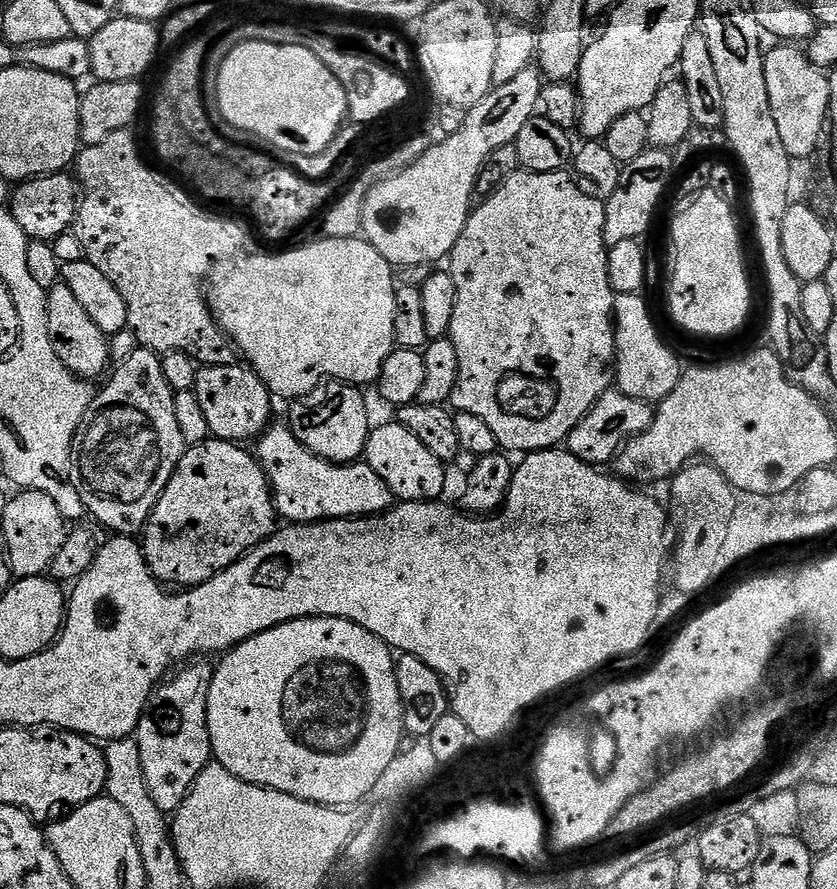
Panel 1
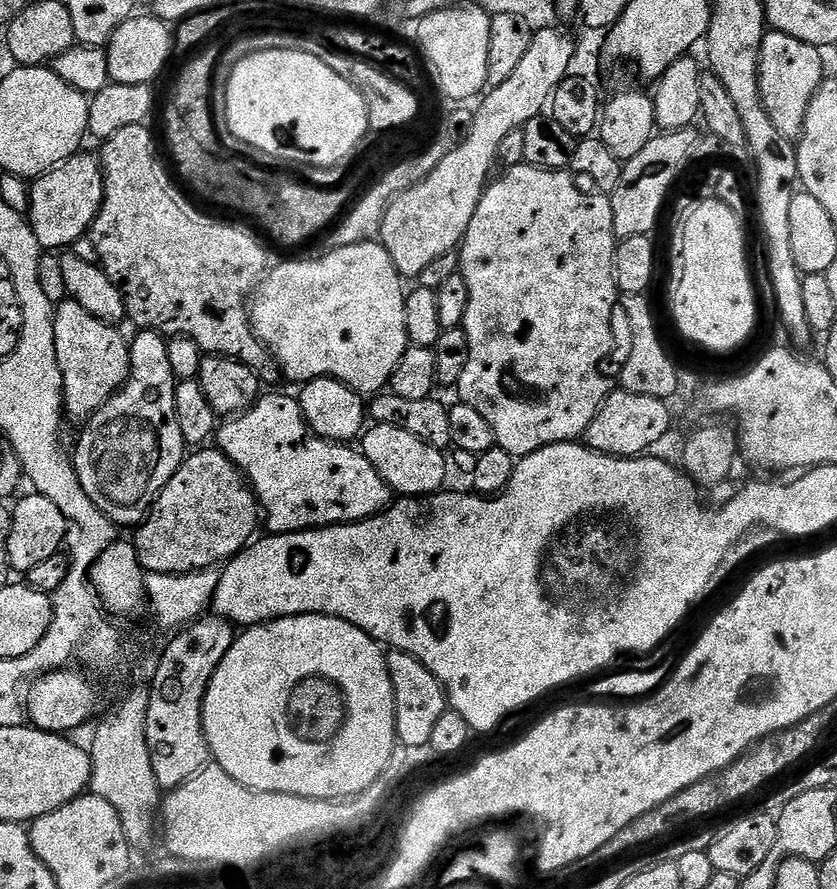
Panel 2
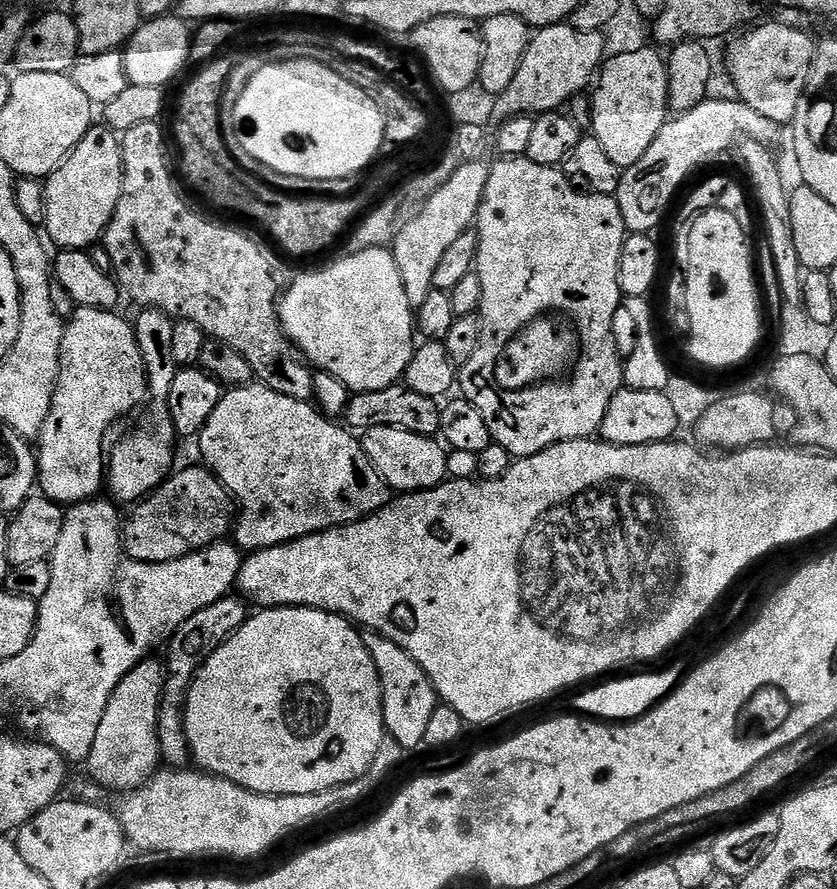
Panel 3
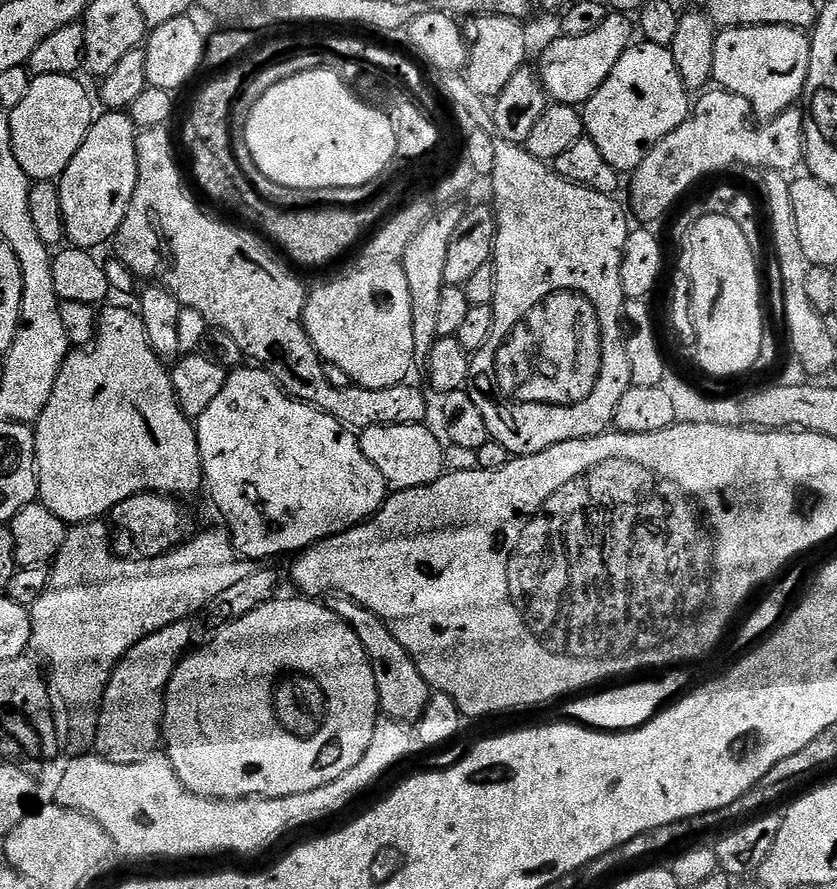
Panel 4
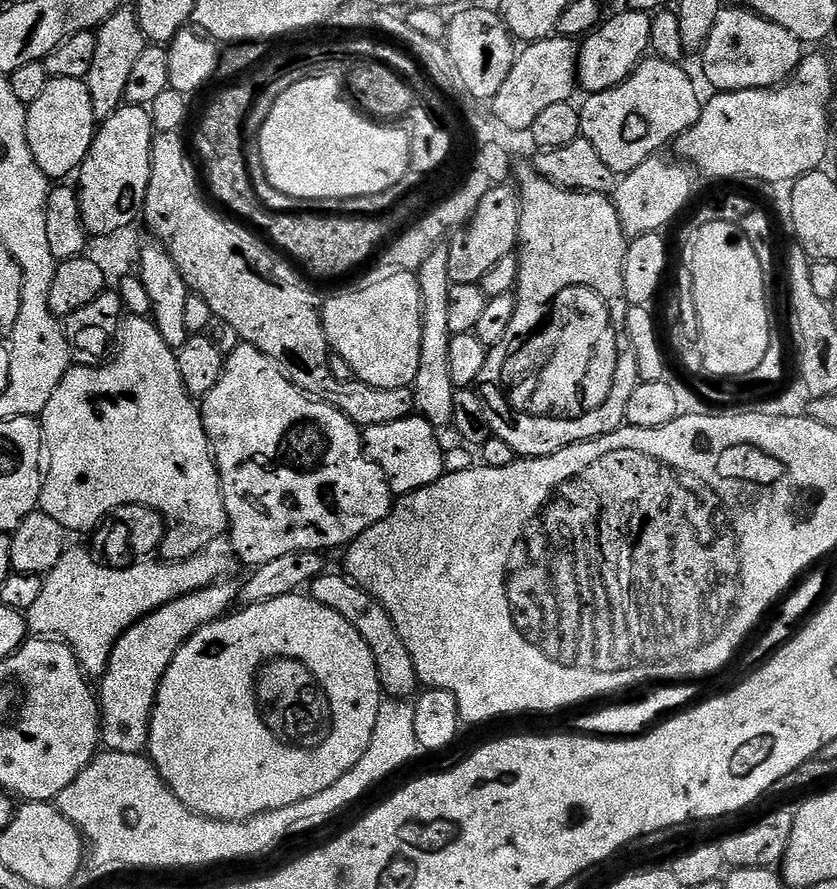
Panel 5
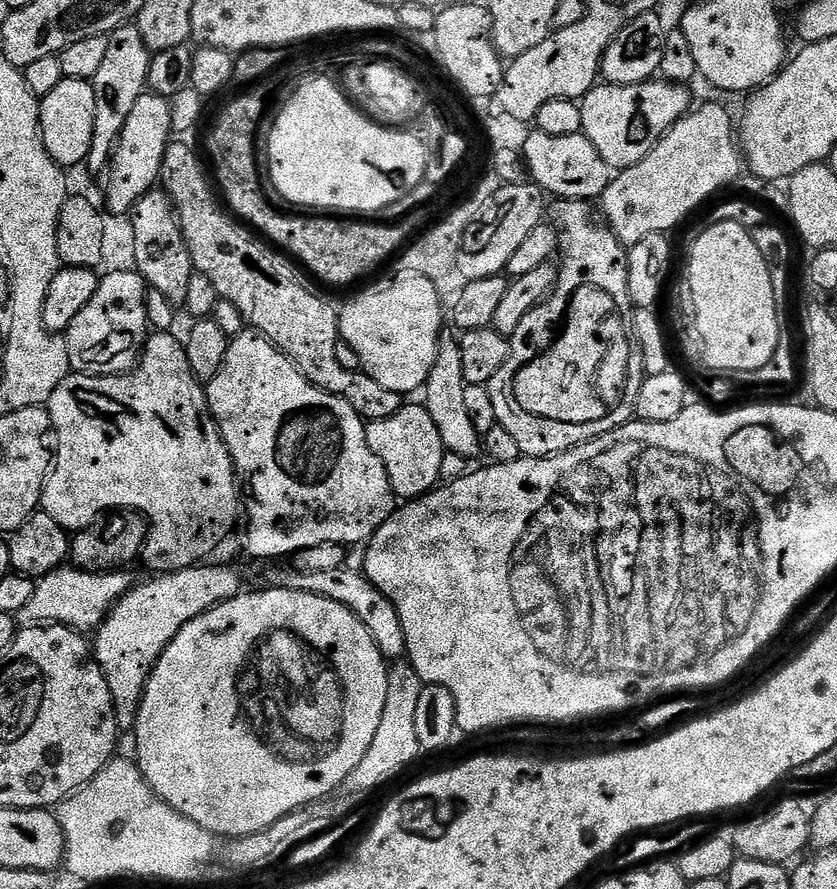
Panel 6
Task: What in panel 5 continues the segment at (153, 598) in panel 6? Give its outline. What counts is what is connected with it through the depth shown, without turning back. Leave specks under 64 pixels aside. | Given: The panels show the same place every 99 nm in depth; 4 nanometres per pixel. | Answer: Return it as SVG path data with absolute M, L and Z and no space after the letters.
M225 578L194 594L186 594L154 610L149 616L143 616L120 635L104 675L98 680L100 735L107 751L140 754L147 749L160 680L185 640L189 640L203 624L212 624L221 616L229 615L231 604L237 603L242 587L239 579L232 579Z

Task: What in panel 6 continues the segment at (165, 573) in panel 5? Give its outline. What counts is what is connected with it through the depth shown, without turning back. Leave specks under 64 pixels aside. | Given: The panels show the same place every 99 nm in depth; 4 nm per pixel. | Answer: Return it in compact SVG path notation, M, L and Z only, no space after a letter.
M75 566L55 568L49 576L39 577L34 598L30 598L30 603L27 604L23 615L28 619L27 623L32 626L40 626L47 622L48 624L62 624L66 628L75 628L81 634L91 633L93 630L99 628L102 621L108 617L108 611L126 595L129 588L133 587L134 580L131 580L127 576L128 574L124 570L114 572L84 572Z

